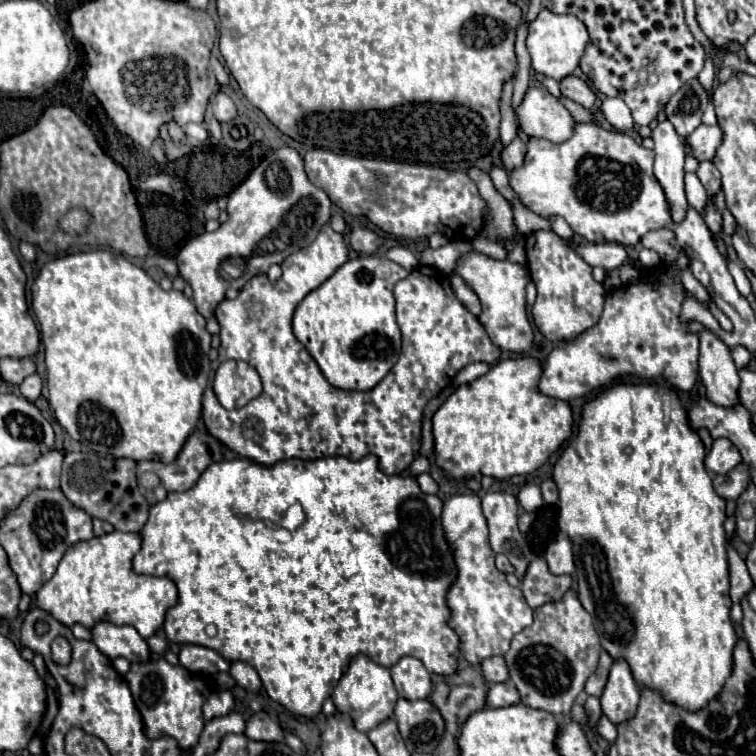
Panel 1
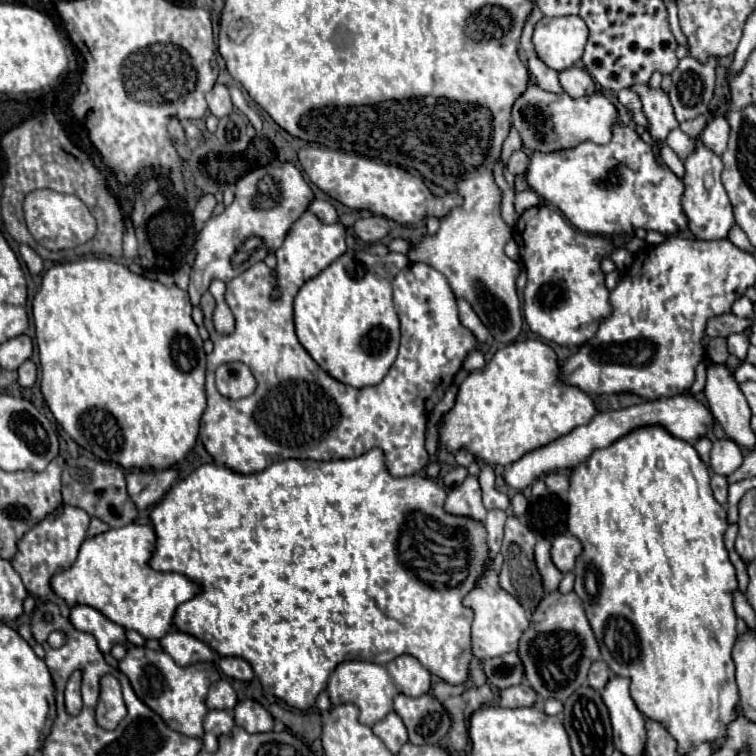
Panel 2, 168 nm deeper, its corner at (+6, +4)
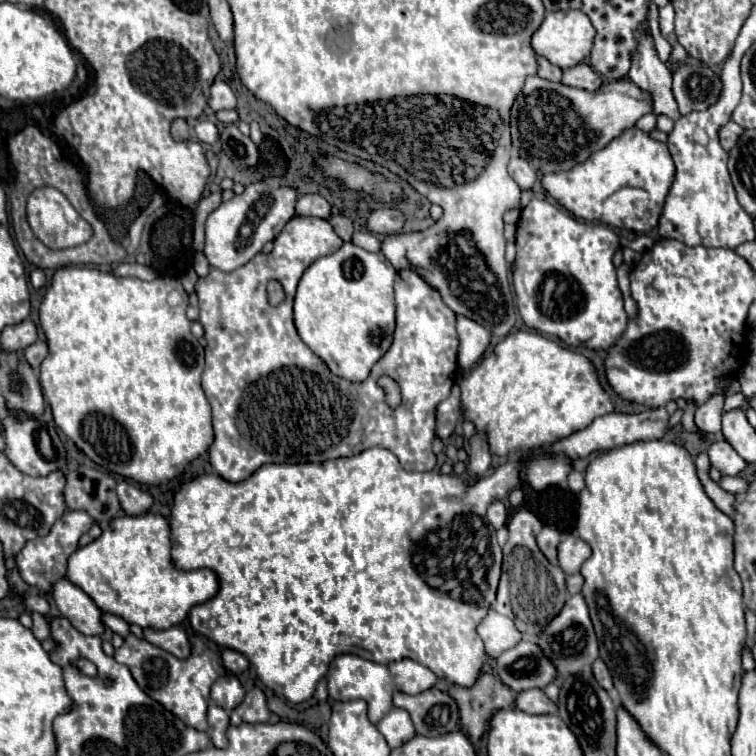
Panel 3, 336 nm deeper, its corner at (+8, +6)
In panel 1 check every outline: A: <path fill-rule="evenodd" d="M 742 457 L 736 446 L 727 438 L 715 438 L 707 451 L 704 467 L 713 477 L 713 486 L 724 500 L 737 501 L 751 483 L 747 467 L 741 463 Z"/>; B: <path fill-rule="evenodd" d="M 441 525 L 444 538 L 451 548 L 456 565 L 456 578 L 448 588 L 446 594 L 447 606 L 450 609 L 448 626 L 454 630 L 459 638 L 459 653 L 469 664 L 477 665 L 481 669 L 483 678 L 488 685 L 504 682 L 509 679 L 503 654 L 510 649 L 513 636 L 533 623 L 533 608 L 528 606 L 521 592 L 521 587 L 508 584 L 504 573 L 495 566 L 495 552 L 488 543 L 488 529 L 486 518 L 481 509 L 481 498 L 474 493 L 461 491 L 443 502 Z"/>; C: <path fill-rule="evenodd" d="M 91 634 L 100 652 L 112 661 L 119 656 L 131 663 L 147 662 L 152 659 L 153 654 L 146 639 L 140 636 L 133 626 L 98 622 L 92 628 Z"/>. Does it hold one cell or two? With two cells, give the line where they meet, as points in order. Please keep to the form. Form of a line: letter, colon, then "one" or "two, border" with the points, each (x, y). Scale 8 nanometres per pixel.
A: two, border (740, 463), (724, 473), (712, 475)
B: two, border (502, 656), (490, 655), (478, 666)
C: one

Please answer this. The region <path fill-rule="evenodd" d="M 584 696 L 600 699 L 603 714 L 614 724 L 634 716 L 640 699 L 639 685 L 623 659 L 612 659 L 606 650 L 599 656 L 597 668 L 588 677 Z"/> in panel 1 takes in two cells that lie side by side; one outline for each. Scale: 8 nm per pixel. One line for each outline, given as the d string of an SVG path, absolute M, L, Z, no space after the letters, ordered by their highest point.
M602 650L599 656L597 668L593 674L588 677L585 682L584 696L595 696L600 699L602 691L606 687L608 681L609 670L613 664L613 659L606 650Z
M613 659L606 687L600 696L603 714L614 724L634 716L640 699L639 685L623 659Z

